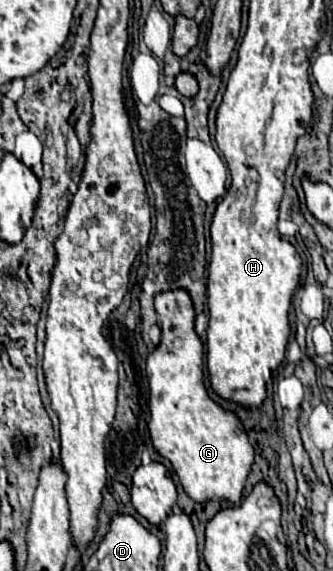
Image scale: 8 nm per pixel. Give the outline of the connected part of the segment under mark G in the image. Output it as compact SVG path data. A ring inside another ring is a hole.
M172 290L168 294L158 294L154 300L158 324L162 330L162 342L146 360L146 374L150 386L150 438L156 452L170 460L184 492L198 504L206 504L210 500L228 500L238 504L244 492L244 482L250 474L250 466L254 462L254 448L248 442L244 426L232 414L220 408L216 402L208 398L204 388L204 348L200 338L194 332L194 308L192 300L184 290Z

